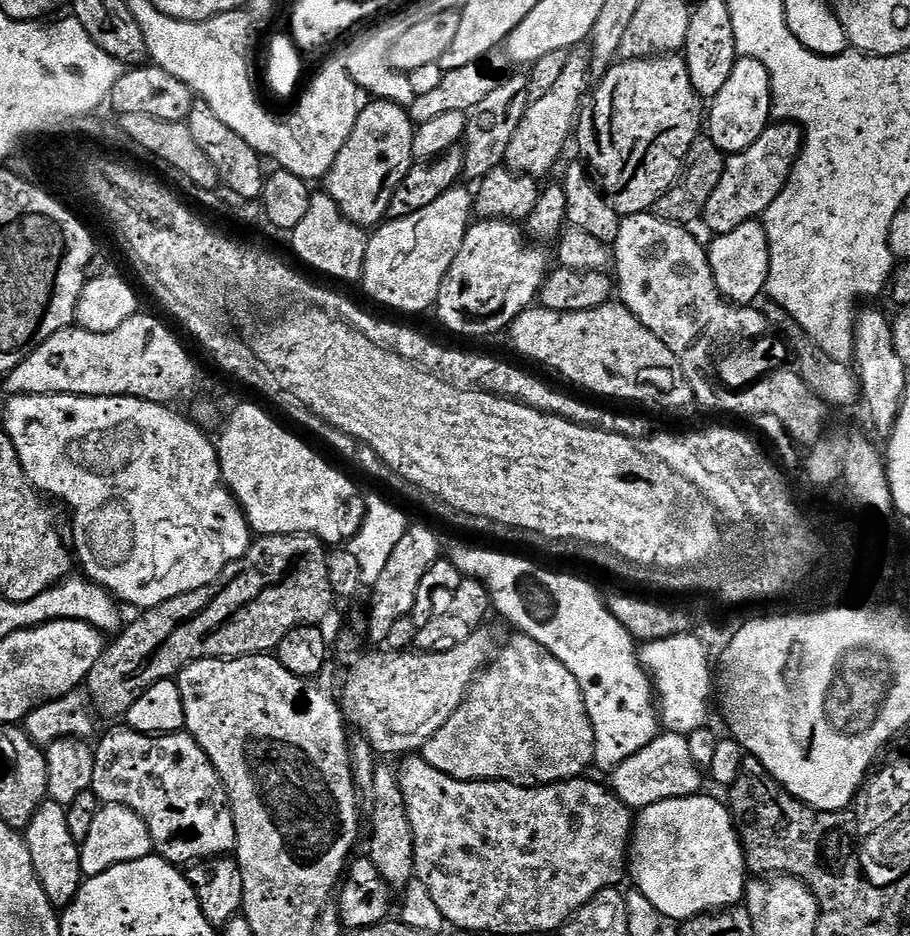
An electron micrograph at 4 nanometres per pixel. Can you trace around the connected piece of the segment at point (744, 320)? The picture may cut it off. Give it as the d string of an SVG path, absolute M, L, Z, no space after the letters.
M655 211L639 212L633 216L623 217L618 226L618 234L610 251L616 259L616 272L614 271L614 288L618 293L619 303L630 310L651 330L657 338L664 343L664 347L675 356L680 353L680 348L700 348L693 339L696 333L696 324L701 320L716 320L716 324L724 318L724 324L756 324L756 308L752 306L740 306L731 304L722 299L719 292L714 290L712 283L712 271L705 245L699 244L694 237L688 233L689 229L682 224L674 224L670 220L663 220L657 216Z

